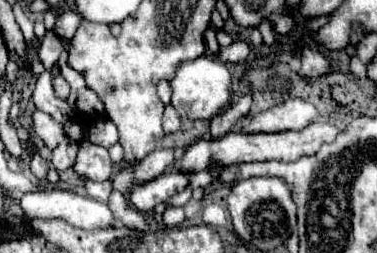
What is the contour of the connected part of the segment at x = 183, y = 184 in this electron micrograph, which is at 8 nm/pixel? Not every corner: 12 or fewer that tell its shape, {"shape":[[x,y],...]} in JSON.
{"shape":[[168,169],[138,185],[130,203],[142,213],[190,185],[192,175]]}

